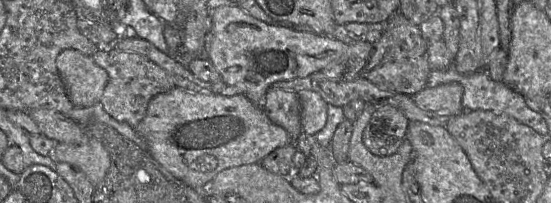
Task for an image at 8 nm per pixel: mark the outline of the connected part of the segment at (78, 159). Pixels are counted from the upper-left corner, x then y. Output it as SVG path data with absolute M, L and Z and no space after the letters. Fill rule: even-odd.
M94 137L80 145L56 143L48 157L56 162L65 162L78 168L94 187L103 181L112 165L110 154Z

